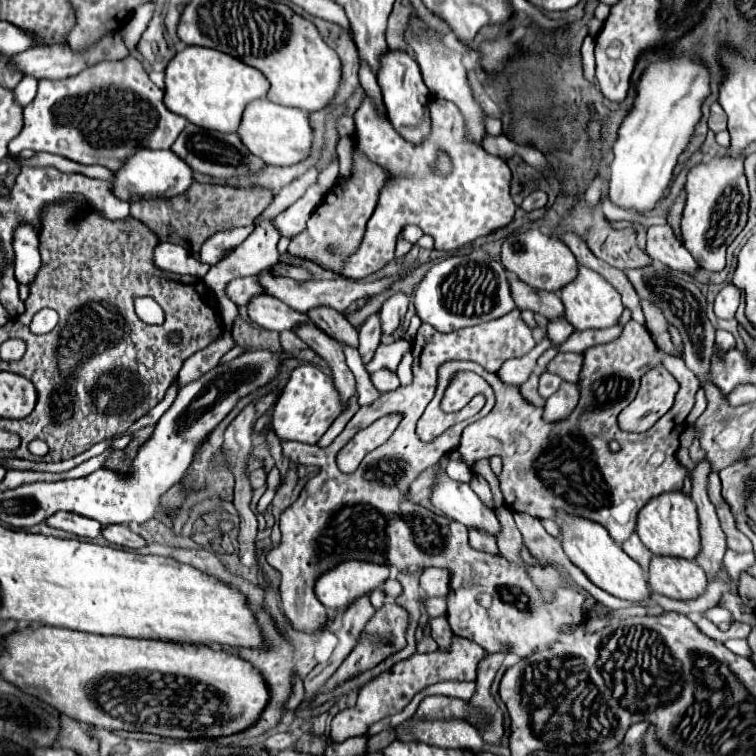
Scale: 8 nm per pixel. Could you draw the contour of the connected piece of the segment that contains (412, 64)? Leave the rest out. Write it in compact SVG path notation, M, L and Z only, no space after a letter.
M388 50L382 56L382 66L376 70L376 78L378 78L378 84L382 86L382 100L394 128L408 142L420 144L426 138L426 134L430 134L430 114L426 108L430 92L426 90L426 84L422 80L416 60L408 54L408 50Z

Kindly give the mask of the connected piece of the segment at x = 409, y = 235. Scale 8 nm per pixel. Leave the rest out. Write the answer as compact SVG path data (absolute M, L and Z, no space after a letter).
M406 226L406 228L398 234L398 240L402 238L402 240L408 240L410 244L416 244L420 236L422 236L422 230L420 230L418 226Z

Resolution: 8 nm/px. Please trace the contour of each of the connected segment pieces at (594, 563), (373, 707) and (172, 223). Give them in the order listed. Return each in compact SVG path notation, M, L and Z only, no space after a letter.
M560 512L558 514L558 522L562 524L562 548L566 552L566 556L604 592L628 600L628 602L640 602L640 600L648 600L652 594L652 588L648 584L648 578L644 574L644 570L610 538L610 534L606 530L602 530L600 524L586 520L586 518L578 518L578 516L570 516Z
M452 636L452 640L456 640L456 644L452 642L450 648L446 650L436 650L432 654L414 654L412 658L398 662L390 672L384 672L382 676L378 676L374 682L366 684L360 692L358 692L358 702L354 708L346 708L342 710L334 720L332 720L332 740L334 742L344 742L346 738L352 736L364 736L366 730L392 714L398 714L406 708L406 704L424 688L447 680L457 680L458 682L470 682L476 680L478 674L478 666L480 662L486 658L486 652L460 636Z
M194 182L186 194L174 198L150 198L136 200L130 204L130 216L146 224L160 242L170 242L186 248L190 254L200 254L202 242L216 234L218 230L232 230L240 226L250 226L254 220L270 206L272 190L262 186L236 188L224 184L200 184Z

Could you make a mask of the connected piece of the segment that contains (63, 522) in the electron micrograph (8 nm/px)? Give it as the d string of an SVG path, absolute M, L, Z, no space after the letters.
M58 512L58 514L50 516L46 520L46 524L52 528L72 532L76 536L84 536L84 538L98 538L102 534L100 522L94 522L90 518L84 518L80 514L72 514L72 512Z

